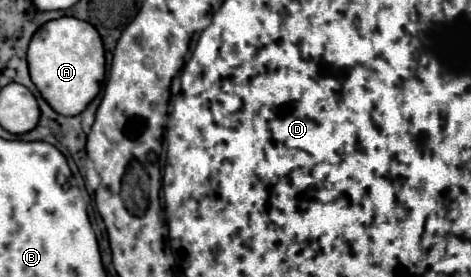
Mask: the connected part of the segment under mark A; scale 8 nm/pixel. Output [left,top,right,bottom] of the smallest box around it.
[28,18,106,116]

